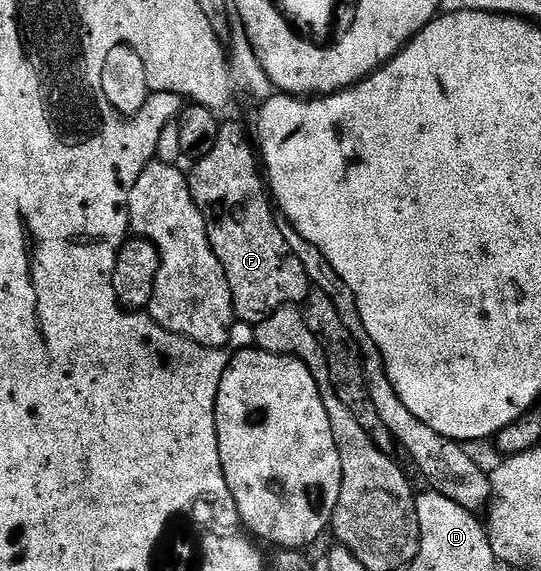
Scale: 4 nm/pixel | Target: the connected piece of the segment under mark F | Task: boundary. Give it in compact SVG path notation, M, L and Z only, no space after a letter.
M225 121L219 131L219 139L215 143L215 151L211 151L211 155L206 157L196 158L193 170L188 170L187 176L189 179L189 190L191 195L195 199L195 203L199 207L199 211L205 216L205 226L207 227L207 235L209 236L209 242L211 247L215 251L215 255L219 259L219 263L223 267L223 271L227 275L227 283L229 284L229 290L231 291L231 299L233 300L233 312L238 322L246 321L249 327L256 327L259 323L263 323L272 315L275 311L284 309L286 307L297 307L304 302L305 298L309 296L311 292L311 282L307 271L303 267L303 263L299 263L299 259L291 251L291 247L287 243L285 238L285 229L282 226L277 226L278 214L275 212L274 202L271 200L271 193L267 188L266 178L263 176L262 166L259 164L259 153L255 148L254 138L240 125L237 121Z

